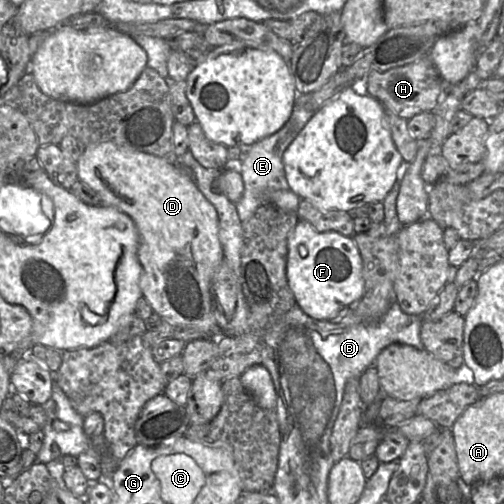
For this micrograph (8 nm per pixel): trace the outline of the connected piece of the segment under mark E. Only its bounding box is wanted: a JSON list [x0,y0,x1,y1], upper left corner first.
[235,93,315,222]

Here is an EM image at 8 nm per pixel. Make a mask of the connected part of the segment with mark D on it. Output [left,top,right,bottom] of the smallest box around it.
[76,142,224,338]

